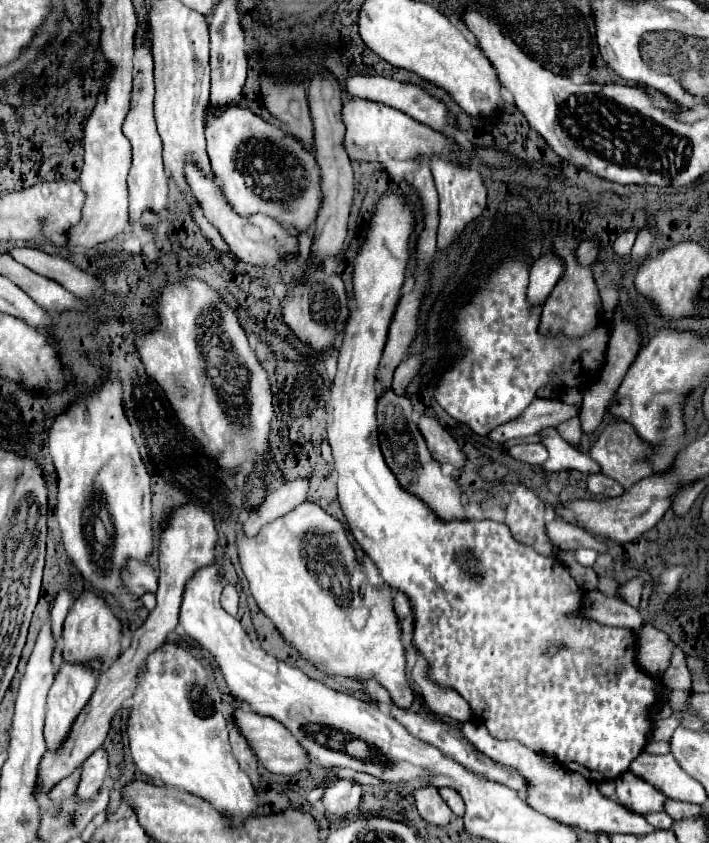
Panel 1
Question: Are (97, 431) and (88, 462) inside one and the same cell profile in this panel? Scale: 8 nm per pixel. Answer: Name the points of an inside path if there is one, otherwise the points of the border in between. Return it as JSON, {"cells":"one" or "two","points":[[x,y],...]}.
{"cells":"one","points":[[92,447]]}

